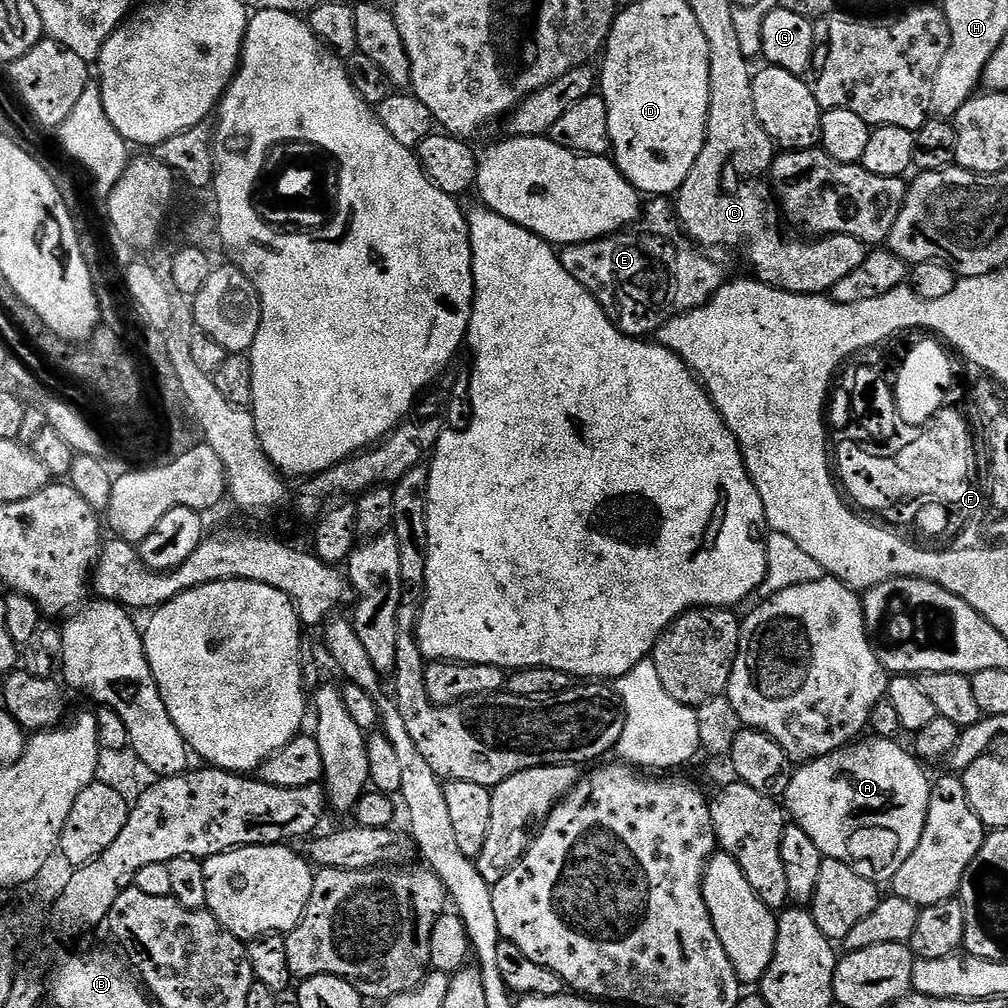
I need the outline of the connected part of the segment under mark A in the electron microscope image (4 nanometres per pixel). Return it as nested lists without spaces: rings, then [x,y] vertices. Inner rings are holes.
[[[857,739],[817,760],[801,763],[793,771],[788,787],[786,812],[796,825],[814,838],[814,846],[818,846],[827,859],[851,864],[855,872],[862,874],[862,878],[873,880],[880,886],[883,880],[884,883],[890,882],[894,874],[902,870],[902,862],[914,854],[914,846],[918,846],[918,838],[922,838],[930,779],[920,769],[921,761],[909,749],[908,753],[900,742],[864,739]]]

